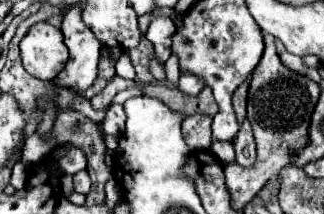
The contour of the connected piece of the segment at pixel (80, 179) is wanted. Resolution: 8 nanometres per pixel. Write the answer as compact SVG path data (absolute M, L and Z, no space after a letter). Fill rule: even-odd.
M80 170L78 174L74 174L74 190L76 192L88 194L90 192L90 186L92 186L92 180L90 180L88 170Z

